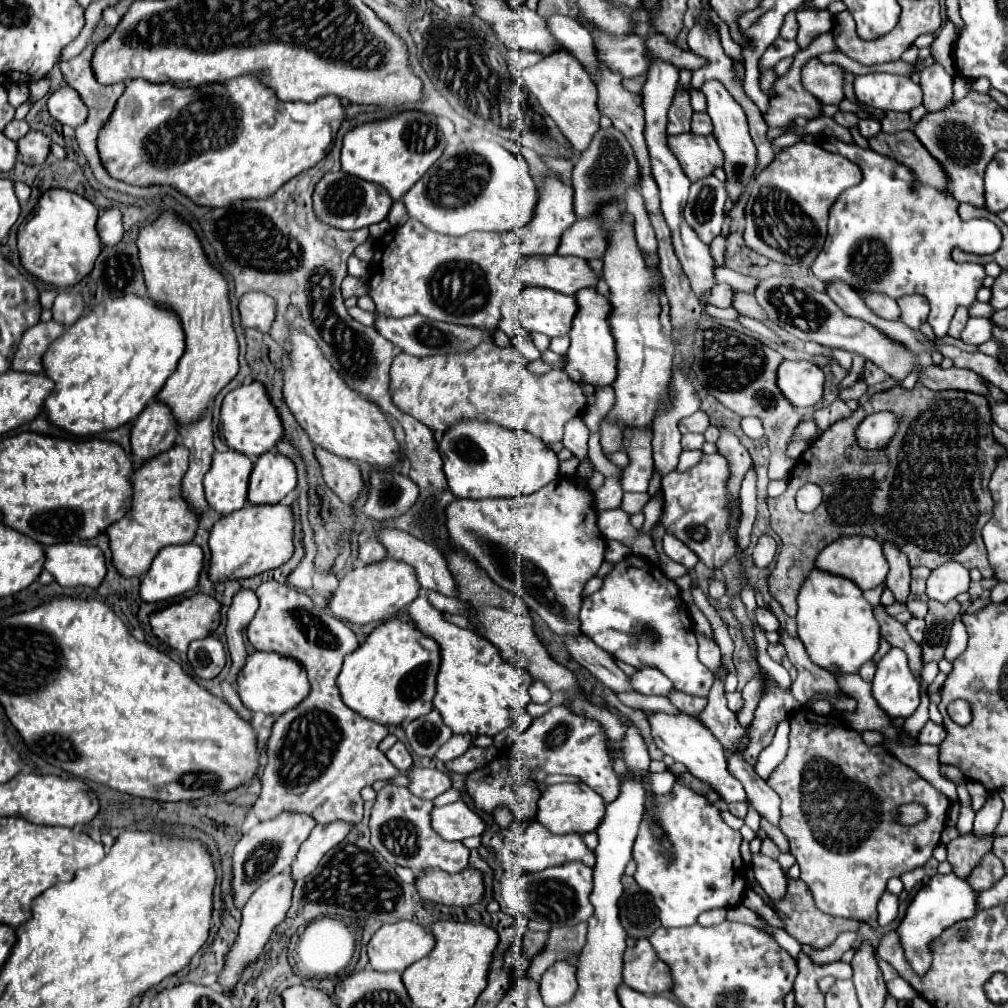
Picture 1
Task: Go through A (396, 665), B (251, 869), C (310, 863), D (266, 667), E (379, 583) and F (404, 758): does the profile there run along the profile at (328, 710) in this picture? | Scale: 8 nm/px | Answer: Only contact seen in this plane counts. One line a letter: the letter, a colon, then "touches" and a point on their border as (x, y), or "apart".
A: touches (346, 704)
B: touches (288, 813)
C: touches (335, 822)
D: touches (296, 662)
E: touches (340, 618)
F: touches (392, 763)

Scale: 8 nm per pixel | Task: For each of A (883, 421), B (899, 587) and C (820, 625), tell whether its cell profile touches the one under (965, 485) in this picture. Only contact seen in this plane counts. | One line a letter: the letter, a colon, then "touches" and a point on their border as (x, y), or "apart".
A: touches (872, 415)
B: touches (900, 550)
C: touches (798, 591)

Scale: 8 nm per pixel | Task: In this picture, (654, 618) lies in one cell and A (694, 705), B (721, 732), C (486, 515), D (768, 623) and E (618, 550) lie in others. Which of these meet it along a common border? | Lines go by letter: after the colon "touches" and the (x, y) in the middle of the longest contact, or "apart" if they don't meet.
A: touches (691, 694)
B: touches (711, 686)
C: touches (578, 615)
D: apart
E: touches (623, 558)

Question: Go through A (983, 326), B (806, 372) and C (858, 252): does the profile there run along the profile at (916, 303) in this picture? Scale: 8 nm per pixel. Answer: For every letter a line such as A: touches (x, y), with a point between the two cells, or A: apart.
A: apart
B: apart
C: touches (919, 294)

